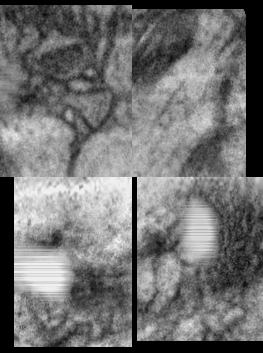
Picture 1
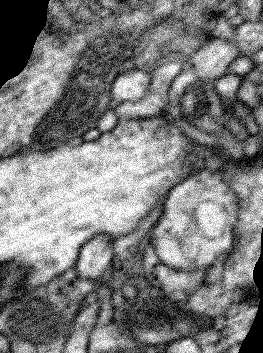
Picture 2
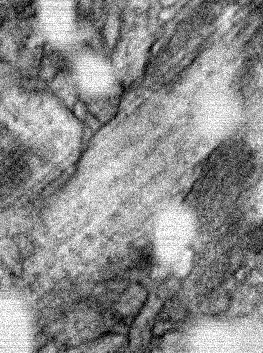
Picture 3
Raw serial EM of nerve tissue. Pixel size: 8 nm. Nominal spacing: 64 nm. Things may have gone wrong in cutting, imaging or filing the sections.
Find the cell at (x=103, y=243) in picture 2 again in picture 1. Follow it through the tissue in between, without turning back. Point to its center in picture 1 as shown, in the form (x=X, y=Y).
(x=118, y=68)

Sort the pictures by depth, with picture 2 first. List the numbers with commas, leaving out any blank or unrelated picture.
2, 1, 3

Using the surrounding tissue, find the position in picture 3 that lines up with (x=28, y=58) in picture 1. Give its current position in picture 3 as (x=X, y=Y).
(x=38, y=52)

